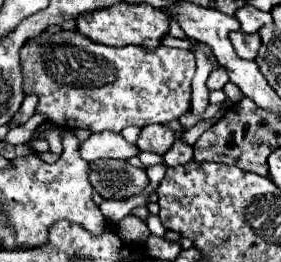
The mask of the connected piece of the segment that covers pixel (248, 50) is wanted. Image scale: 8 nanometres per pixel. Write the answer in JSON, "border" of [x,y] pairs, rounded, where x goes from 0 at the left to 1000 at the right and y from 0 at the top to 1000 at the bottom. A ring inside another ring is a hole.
{"border":[[[822,122],[822,168],[851,221],[865,229],[907,229],[915,191],[929,176],[922,130],[865,130],[865,122]]]}

